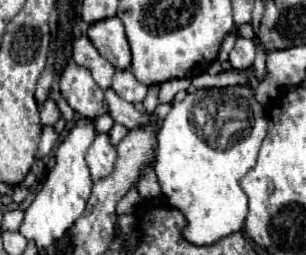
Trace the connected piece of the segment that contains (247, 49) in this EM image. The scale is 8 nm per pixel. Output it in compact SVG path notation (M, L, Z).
M237 38L235 42L235 48L231 50L229 54L229 62L233 66L233 70L249 70L253 66L253 60L255 60L255 42L253 40L247 40L247 38Z

